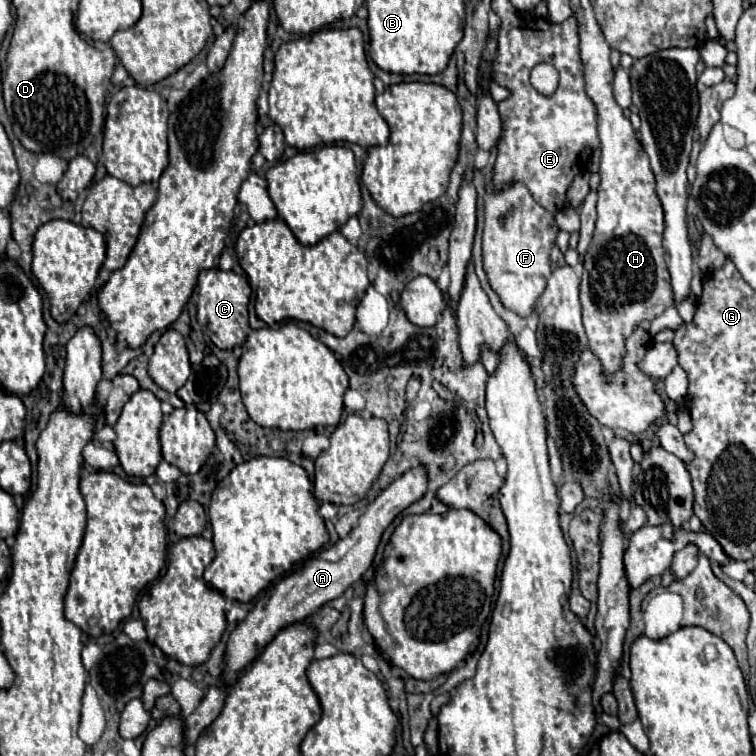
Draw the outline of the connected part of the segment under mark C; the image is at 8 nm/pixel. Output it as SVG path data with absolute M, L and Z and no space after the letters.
M209 269L201 271L194 292L198 295L197 321L206 327L206 333L219 349L233 349L243 345L247 339L249 321L247 321L247 303L251 297L251 287L243 275L233 271Z

